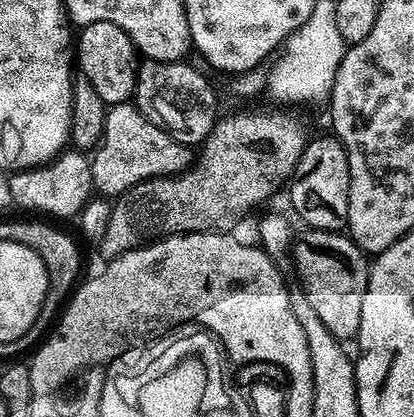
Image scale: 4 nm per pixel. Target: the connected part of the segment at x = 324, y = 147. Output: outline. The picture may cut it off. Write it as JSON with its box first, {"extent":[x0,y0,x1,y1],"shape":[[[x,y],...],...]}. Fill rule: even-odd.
{"extent":[290,135,349,232],"shape":[[[334,135],[319,136],[308,139],[307,146],[295,167],[295,175],[290,181],[291,208],[307,223],[308,229],[317,232],[343,232],[349,218],[349,158],[343,149],[343,143]]]}

